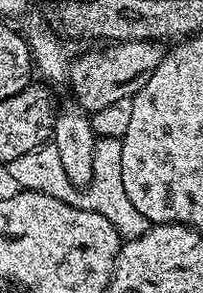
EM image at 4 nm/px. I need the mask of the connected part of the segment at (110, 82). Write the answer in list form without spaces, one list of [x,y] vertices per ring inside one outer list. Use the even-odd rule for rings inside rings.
[[[119,41],[107,44],[95,53],[82,53],[70,62],[68,82],[74,92],[77,108],[87,114],[102,113],[122,100],[133,98],[154,68],[162,62],[164,49],[153,41]],[[126,97],[126,98],[125,98]]]

